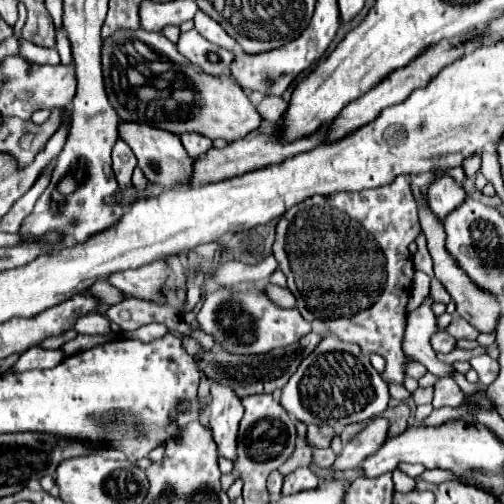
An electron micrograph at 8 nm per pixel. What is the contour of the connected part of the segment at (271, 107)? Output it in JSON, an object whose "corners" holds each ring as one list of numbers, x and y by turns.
{"corners":[[264,96,262,102,256,106,256,110,260,112,262,120,268,120,268,122,276,122,282,118,284,110,286,110,286,102,280,98,280,96]]}

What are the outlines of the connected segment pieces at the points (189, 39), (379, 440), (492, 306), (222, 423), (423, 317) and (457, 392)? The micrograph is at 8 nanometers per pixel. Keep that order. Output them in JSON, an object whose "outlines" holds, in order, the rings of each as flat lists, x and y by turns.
{"outlines":[[[196,30,182,32,182,36,178,40,178,52,212,76,220,76,224,70,230,68,230,64,234,60,234,54,230,50,224,50,224,48,208,42]],[[374,418,362,432,358,432,344,450,336,456,332,468,334,470,346,470,346,468,358,468,370,454,374,454,386,440,388,420]],[[412,184,412,192,414,192,416,204,418,204,420,226,422,226,422,232,426,234,426,240,428,240,428,252,430,252,430,256,434,260,434,274,444,284,448,294,452,294,452,300,456,302,458,316,468,320,480,332,494,332,496,320,500,316,500,304,498,304,496,296,492,296,490,292,484,292,482,288,476,288,476,284,472,284,472,280,468,280,468,276,464,276,464,270,448,256,448,250,444,248,444,240,446,240,444,226,440,224,440,220,436,220,436,216,432,216,432,210,430,210,428,202,424,200,424,196,422,196,422,192,420,192,420,188,416,184]],[[212,380,208,410,210,410,210,428,214,434,218,452,224,458,234,460,238,422,244,414,242,400,226,384,220,384,220,380]],[[428,294,424,298,424,302,408,314,408,326,406,326,406,336,404,336,404,354,420,360,428,368,428,372,444,378,452,372,452,366,438,362,438,358,430,346,430,338,440,330,438,318,432,312,432,304,434,304,434,298]],[[444,378,438,380,434,384,434,408,442,408,442,406,460,406,464,402,466,394,456,386,456,382,452,378]]]}

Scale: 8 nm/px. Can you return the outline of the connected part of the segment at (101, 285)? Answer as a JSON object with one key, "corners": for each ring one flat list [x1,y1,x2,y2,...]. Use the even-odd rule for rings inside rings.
{"corners":[[98,280,96,284,92,284,88,288,88,294,96,296,102,300,102,304,120,304,124,300,124,294,122,292,116,292,116,288,112,288,112,284,108,284,108,280]]}

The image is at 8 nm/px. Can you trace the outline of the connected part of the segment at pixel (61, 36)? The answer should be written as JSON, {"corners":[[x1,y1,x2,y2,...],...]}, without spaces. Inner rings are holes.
{"corners":[[60,30,60,32,58,32,56,42,58,42,58,44,56,44,56,50,58,50,60,58,62,58,62,64,70,64,73,58,70,56,70,42,68,42,68,38,66,38,64,30]]}

